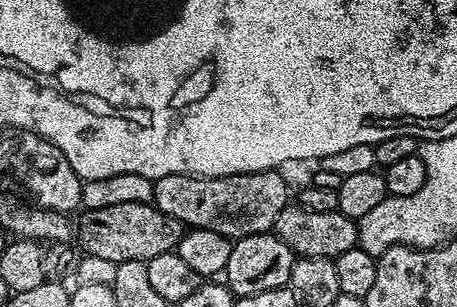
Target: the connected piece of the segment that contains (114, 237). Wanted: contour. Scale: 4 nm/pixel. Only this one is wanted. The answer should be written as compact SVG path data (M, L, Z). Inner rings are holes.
M129 202L112 204L108 208L86 210L82 219L76 222L76 238L86 254L100 256L113 262L144 262L152 256L164 256L177 251L184 233L180 220L164 216L154 209L150 202Z

